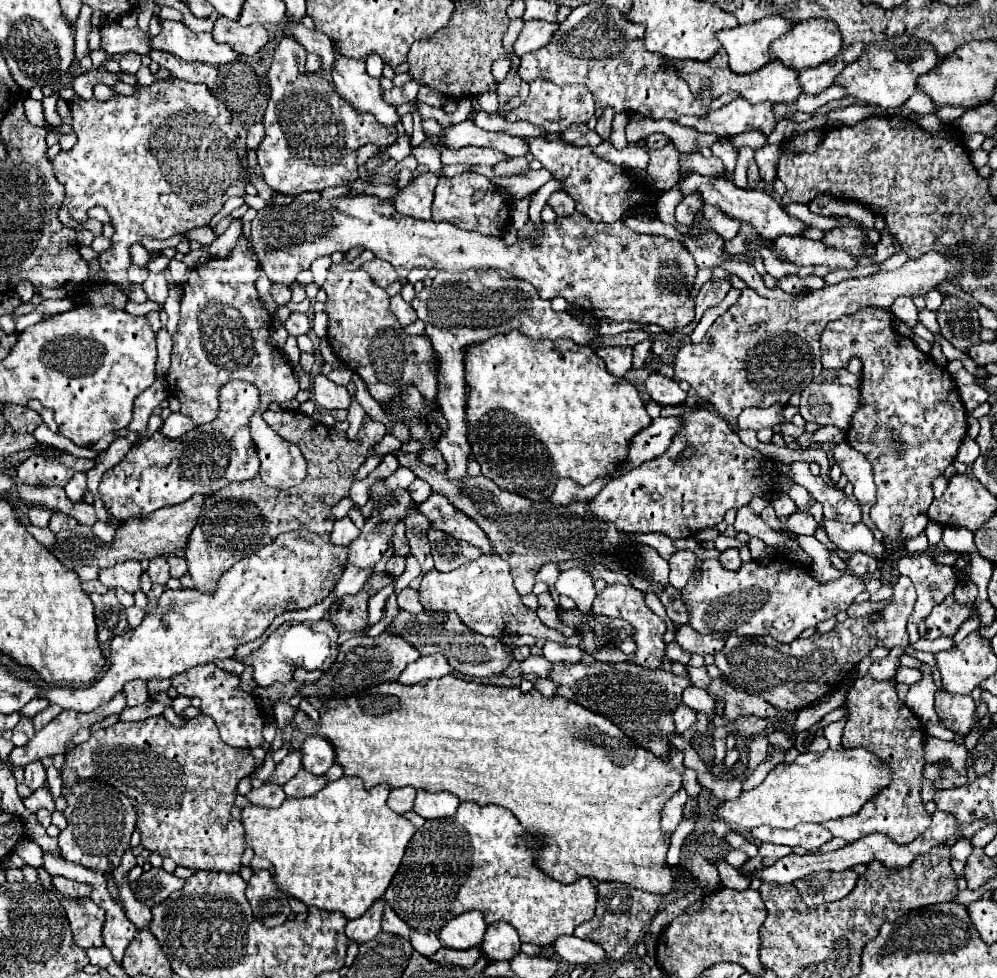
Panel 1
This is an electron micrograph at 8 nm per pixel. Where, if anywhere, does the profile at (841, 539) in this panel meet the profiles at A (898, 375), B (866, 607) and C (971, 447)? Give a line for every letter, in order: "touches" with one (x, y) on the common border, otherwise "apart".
A: touches (885, 550)
B: apart
C: apart

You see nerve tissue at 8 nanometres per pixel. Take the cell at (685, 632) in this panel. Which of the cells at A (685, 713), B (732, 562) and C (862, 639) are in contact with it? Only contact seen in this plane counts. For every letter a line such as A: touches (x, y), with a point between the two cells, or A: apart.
A: apart
B: apart
C: touches (722, 650)

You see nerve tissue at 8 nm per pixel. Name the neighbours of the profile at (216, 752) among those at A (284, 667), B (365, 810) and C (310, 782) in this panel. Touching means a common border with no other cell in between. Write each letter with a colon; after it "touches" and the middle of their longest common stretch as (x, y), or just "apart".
A: apart
B: touches (244, 832)
C: apart

